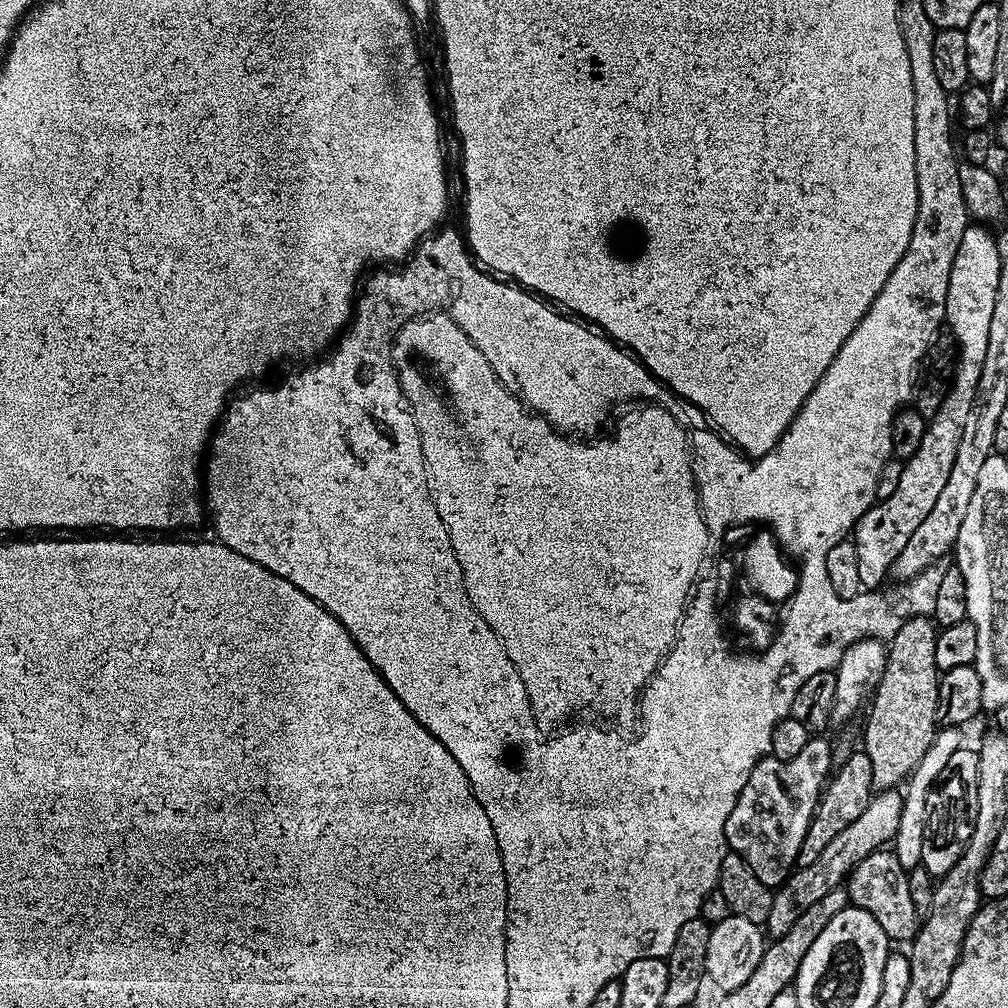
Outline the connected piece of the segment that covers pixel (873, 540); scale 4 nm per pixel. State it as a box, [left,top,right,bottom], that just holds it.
[854,222,1002,589]

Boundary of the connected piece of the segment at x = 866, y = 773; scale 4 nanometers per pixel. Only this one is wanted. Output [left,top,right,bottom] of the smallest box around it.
[796,750,873,866]

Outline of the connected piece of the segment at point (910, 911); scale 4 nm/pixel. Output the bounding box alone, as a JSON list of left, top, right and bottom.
[847,850,922,942]

